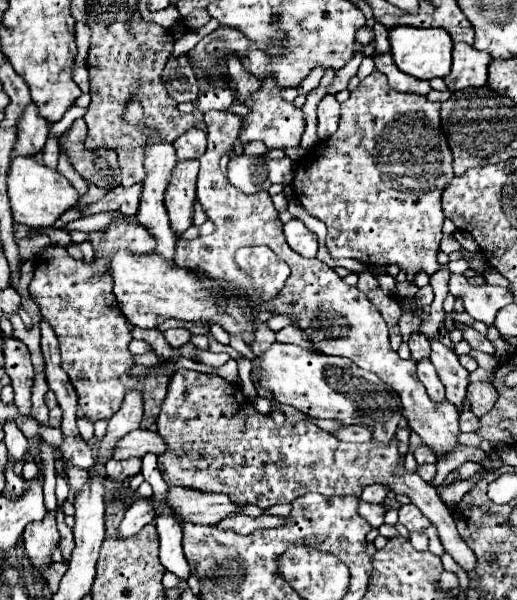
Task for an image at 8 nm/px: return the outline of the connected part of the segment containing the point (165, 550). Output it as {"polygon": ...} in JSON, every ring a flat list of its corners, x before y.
{"polygon":[[167,509,167,515,159,515,155,521,155,527,159,531,159,559,161,565,177,575,177,579,189,579,189,565,185,563,185,555,181,549,181,539,183,539,183,527,179,523,179,517,175,511]]}

